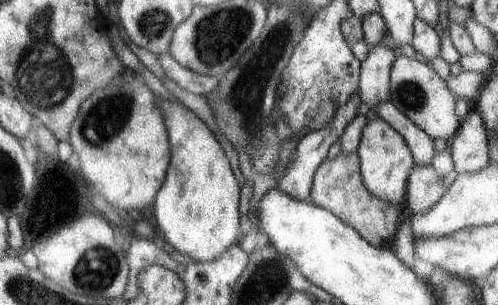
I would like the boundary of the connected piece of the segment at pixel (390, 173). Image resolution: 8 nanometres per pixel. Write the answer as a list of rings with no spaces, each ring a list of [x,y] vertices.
[[[371,115],[363,127],[357,153],[363,184],[369,192],[381,200],[403,205],[406,180],[416,164],[403,137],[387,121]]]

